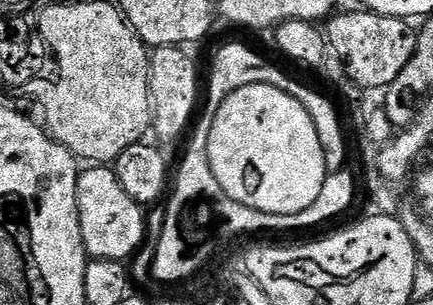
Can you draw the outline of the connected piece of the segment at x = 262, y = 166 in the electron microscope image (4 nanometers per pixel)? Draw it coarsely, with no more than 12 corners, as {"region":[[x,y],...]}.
{"region":[[260,80],[212,115],[225,195],[279,216],[327,177],[296,93]]}

